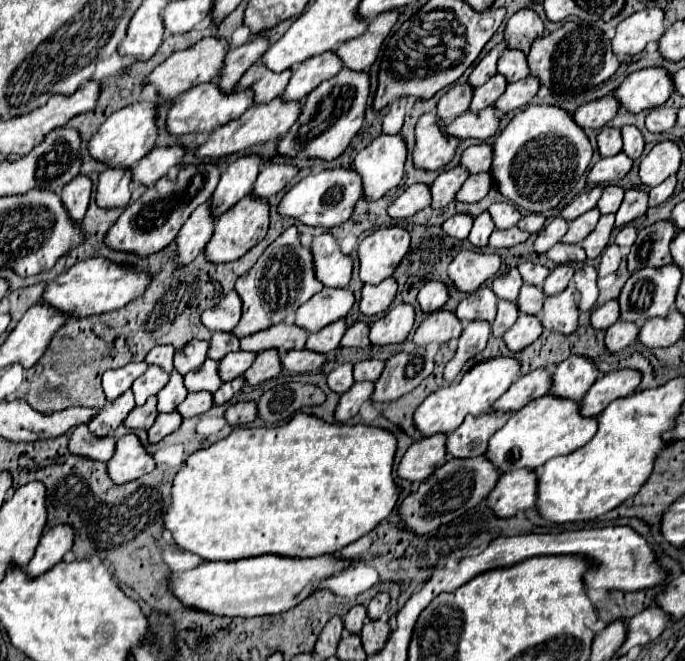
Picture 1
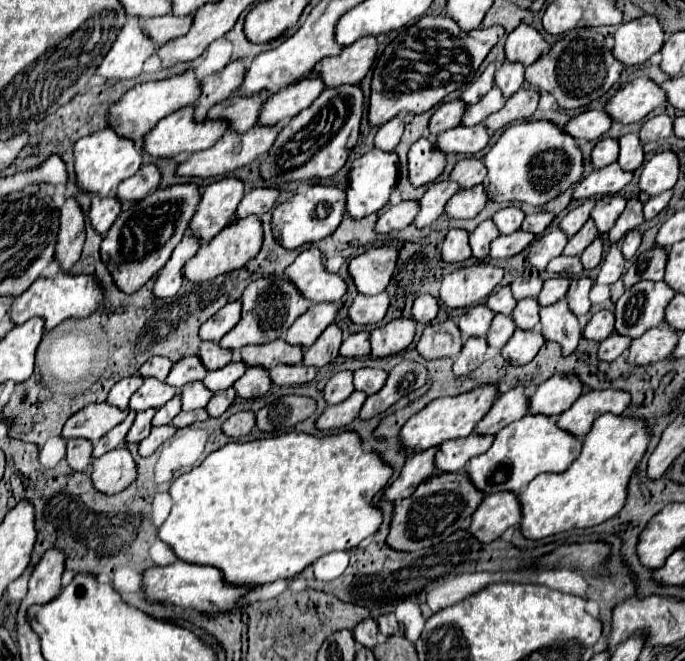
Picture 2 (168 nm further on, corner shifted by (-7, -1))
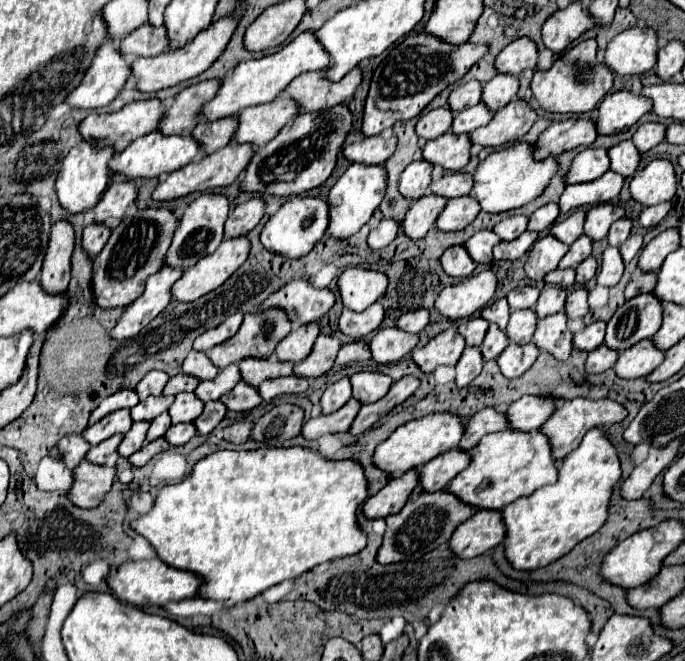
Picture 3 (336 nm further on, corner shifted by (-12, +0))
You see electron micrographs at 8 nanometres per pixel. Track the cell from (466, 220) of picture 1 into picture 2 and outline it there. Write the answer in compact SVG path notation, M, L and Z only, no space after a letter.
M449 230L443 242L441 250L441 260L449 264L465 262L471 258L471 248L469 248L469 234L465 230Z

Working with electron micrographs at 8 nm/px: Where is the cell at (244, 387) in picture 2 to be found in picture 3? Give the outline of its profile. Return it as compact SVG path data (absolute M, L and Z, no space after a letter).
M240 381L234 389L230 389L222 397L222 403L230 411L248 411L248 409L254 409L256 405L260 405L262 403L262 397L258 393L258 387L244 385L244 381Z

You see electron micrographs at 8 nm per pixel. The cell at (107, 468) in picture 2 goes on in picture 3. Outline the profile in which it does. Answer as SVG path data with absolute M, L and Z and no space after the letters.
M82 461L74 469L74 485L68 497L78 507L96 507L104 501L104 495L112 489L114 477L116 467L92 465L90 461Z

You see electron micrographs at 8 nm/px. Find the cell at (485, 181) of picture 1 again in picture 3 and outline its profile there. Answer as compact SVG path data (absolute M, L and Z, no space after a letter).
M470 195L454 197L452 201L446 203L444 211L436 219L436 227L442 231L464 229L476 219L478 213L480 213L480 205L476 205L476 199L472 199Z

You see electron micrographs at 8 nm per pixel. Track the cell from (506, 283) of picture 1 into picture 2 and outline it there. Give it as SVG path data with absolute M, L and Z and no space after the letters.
M503 286L503 288L497 290L495 294L491 294L485 304L487 304L487 308L491 308L495 314L505 314L505 316L509 316L517 302L511 298L511 288L509 288L509 286Z

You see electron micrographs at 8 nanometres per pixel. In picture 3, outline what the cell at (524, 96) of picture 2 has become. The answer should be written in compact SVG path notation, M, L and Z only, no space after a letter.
M514 99L504 105L504 109L498 109L488 125L472 131L470 139L472 143L480 143L484 147L498 147L522 137L534 125L534 121L536 111L530 107L530 103L524 99Z

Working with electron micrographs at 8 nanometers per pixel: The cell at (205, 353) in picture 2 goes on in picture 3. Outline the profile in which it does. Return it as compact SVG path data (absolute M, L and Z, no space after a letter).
M190 351L188 357L184 359L182 371L188 375L194 375L198 379L212 379L220 373L220 369L216 369L216 365L212 365L212 361L208 361L208 355L204 351Z

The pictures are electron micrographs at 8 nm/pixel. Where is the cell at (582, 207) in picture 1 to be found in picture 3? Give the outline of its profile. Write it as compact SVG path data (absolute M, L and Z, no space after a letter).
M576 209L574 213L570 213L564 221L556 223L550 233L554 237L558 237L560 241L564 241L566 245L572 245L582 233L584 233L584 217L586 217L586 211L584 209Z

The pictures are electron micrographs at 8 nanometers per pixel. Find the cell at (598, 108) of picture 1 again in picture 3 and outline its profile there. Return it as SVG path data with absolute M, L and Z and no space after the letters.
M570 117L566 121L554 121L536 141L536 157L544 159L550 153L560 155L578 145L592 145L596 139L596 121L584 117Z

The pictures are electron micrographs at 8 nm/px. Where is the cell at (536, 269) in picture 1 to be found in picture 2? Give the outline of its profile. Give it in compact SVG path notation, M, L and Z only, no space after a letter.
M521 274L513 280L511 284L511 292L515 300L523 300L523 298L537 298L541 292L543 280L535 274Z

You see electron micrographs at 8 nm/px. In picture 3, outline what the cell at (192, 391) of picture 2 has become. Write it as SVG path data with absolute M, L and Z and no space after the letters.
M178 393L176 401L168 409L172 423L182 423L182 421L194 421L204 409L204 403L196 399L196 393Z

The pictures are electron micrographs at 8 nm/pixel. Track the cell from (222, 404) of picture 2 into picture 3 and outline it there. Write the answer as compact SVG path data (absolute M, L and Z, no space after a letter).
M220 399L218 401L212 401L212 403L208 401L206 407L204 407L204 411L202 411L202 415L196 419L198 433L208 435L224 419L224 415L226 415L226 409L224 409L224 405L222 405Z

